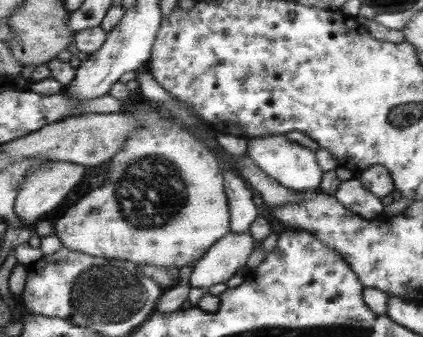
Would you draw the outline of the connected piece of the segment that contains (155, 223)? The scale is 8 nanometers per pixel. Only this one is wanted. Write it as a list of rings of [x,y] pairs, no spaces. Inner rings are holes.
[[[144,101],[144,105],[146,106],[142,111],[136,107],[125,109],[124,113],[130,115],[139,126],[129,134],[129,138],[123,142],[123,145],[116,151],[116,156],[112,158],[112,163],[108,170],[108,176],[110,176],[110,178],[106,180],[106,184],[102,184],[102,186],[92,190],[88,196],[84,196],[84,198],[81,198],[75,205],[68,208],[63,216],[55,220],[55,224],[50,223],[46,218],[38,220],[34,226],[41,239],[56,232],[62,239],[63,246],[72,249],[74,252],[84,252],[88,253],[90,256],[97,256],[100,258],[132,261],[132,264],[135,264],[144,270],[147,266],[172,267],[175,269],[189,265],[190,263],[194,264],[198,259],[202,258],[208,250],[208,247],[211,247],[212,244],[218,242],[222,236],[228,234],[229,210],[224,192],[223,174],[219,167],[219,160],[202,140],[198,140],[188,134],[185,129],[182,129],[180,126],[173,123],[172,119],[165,116],[155,105],[150,104],[148,101]]]

